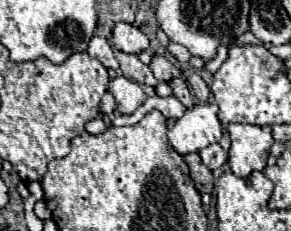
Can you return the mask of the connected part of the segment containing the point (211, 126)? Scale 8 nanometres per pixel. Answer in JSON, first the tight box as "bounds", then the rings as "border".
{"bounds":[169,103,223,155],"border":[[[203,103],[187,109],[169,131],[169,143],[181,155],[201,151],[211,143],[219,143],[223,127],[217,119],[217,105]]]}

